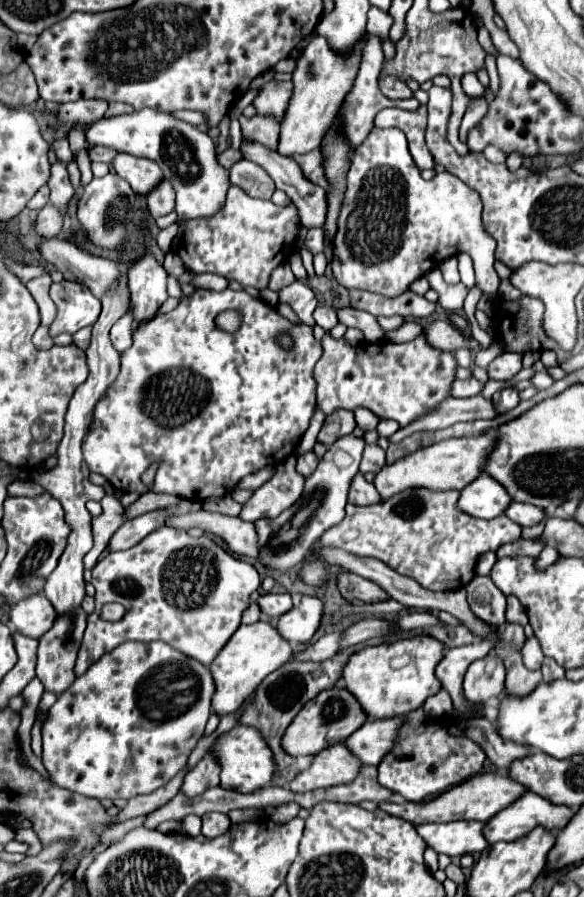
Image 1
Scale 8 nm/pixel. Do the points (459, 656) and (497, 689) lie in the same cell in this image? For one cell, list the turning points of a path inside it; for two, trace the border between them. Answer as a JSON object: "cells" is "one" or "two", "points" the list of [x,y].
{"cells":"two","points":[[471,702],[464,697],[464,674],[466,674],[472,661],[486,658],[486,655],[493,650]]}

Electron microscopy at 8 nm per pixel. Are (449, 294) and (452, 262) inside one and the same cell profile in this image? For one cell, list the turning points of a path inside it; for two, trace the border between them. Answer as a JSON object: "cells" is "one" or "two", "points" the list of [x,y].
{"cells":"two","points":[[438,268],[440,269],[443,275],[443,279],[450,285],[456,285],[456,283],[461,282]]}

